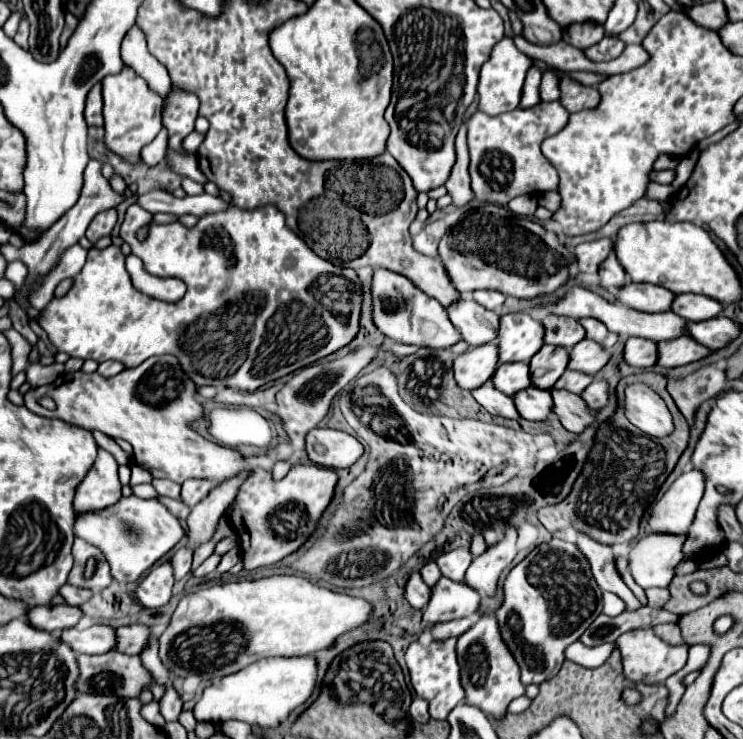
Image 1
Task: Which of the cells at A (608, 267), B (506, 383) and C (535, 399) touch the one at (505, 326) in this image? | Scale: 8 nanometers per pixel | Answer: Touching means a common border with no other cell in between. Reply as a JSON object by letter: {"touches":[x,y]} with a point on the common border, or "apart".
{"A":"apart","B":{"touches":[513,362]},"C":"apart"}

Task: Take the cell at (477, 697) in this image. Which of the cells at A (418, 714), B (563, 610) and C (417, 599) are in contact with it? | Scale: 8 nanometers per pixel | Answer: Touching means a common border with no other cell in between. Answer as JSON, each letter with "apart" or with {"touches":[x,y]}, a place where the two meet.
{"A":"apart","B":{"touches":[509,650]},"C":"apart"}

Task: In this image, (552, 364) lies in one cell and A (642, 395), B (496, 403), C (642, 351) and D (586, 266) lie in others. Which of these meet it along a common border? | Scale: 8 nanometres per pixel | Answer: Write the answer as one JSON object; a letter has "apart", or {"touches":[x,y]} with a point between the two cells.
{"A":"apart","B":"apart","C":"apart","D":"apart"}

